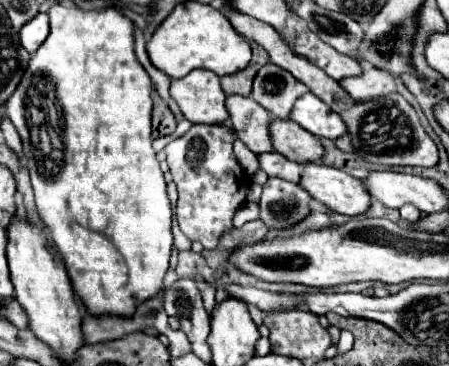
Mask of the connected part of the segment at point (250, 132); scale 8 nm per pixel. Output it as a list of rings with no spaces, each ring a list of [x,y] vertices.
[[[227,95],[225,107],[229,111],[233,129],[237,131],[239,139],[253,153],[263,153],[273,149],[267,131],[267,123],[271,121],[269,111],[265,111],[257,101],[243,95]]]

